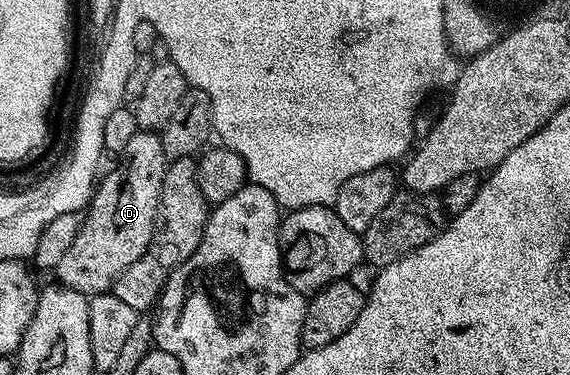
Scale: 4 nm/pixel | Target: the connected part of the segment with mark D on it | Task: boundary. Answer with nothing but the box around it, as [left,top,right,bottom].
[57,129,168,297]

